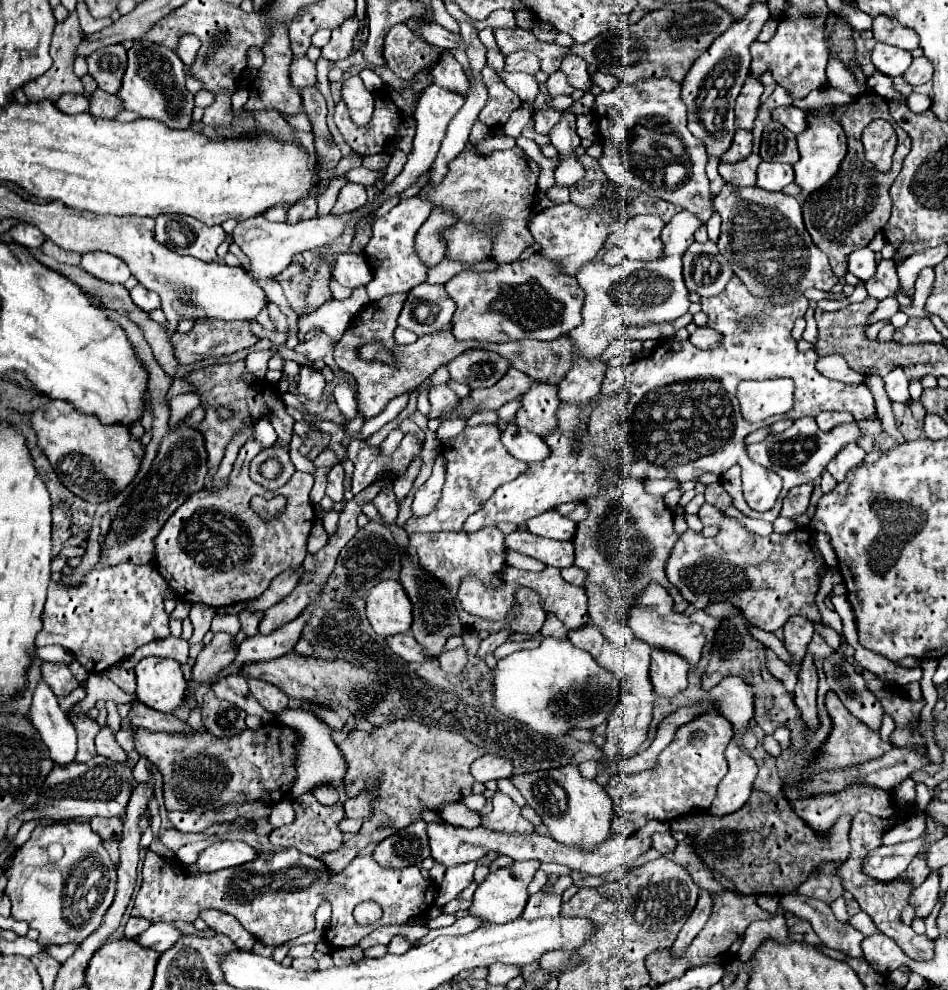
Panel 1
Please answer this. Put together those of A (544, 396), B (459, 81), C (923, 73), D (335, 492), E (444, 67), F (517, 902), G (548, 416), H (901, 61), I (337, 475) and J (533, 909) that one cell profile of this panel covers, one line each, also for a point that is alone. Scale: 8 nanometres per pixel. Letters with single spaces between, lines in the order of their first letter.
A G
B E
C
D I
F
H
J

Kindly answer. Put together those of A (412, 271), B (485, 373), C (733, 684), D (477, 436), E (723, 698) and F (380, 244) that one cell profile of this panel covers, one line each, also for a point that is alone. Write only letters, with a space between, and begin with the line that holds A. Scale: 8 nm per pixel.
A F
B
C E
D

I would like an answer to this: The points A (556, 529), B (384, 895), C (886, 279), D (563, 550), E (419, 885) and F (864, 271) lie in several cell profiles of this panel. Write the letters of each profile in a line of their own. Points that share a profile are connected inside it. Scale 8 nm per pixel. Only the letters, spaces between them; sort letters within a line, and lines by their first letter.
A
B E
C
D
F

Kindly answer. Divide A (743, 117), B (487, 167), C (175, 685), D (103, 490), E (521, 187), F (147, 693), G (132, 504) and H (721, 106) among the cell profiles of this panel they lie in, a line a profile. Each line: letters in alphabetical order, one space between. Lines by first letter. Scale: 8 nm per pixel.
A
B E
C F
D
G
H

